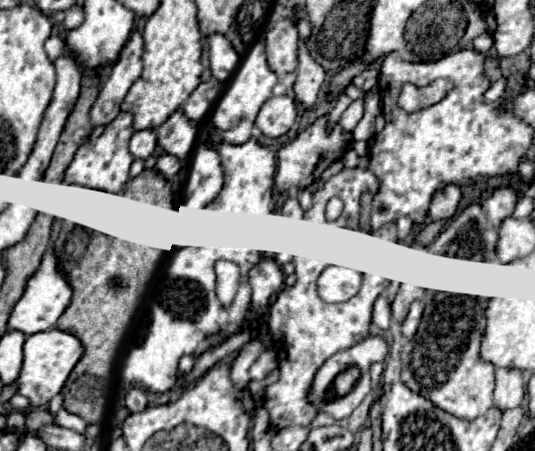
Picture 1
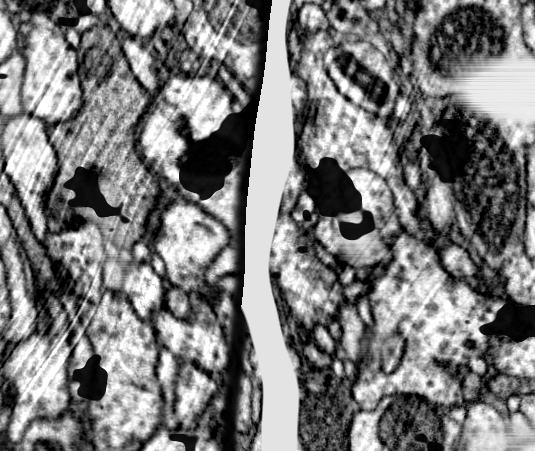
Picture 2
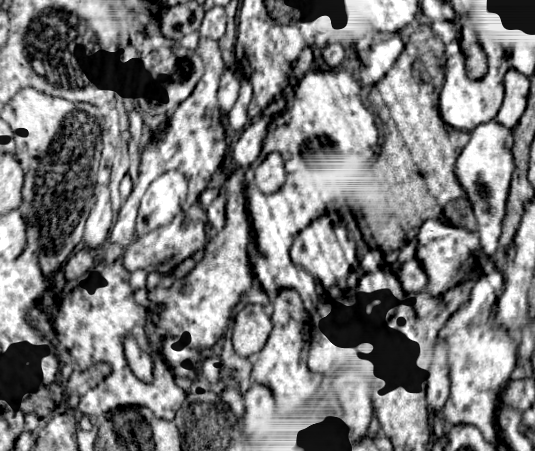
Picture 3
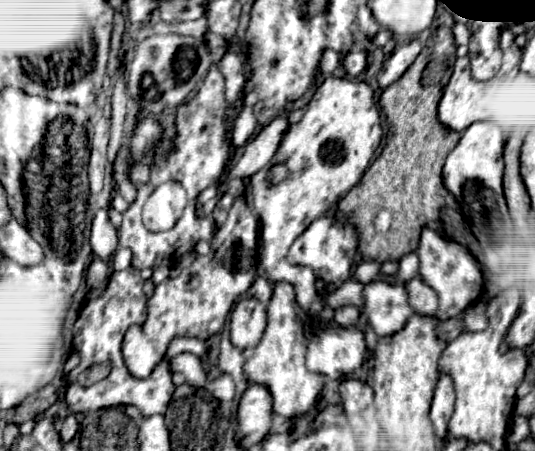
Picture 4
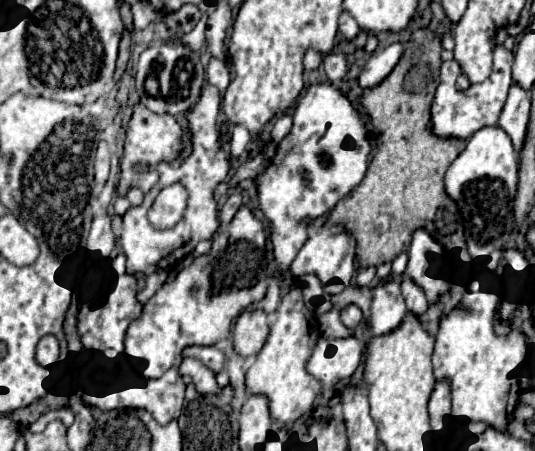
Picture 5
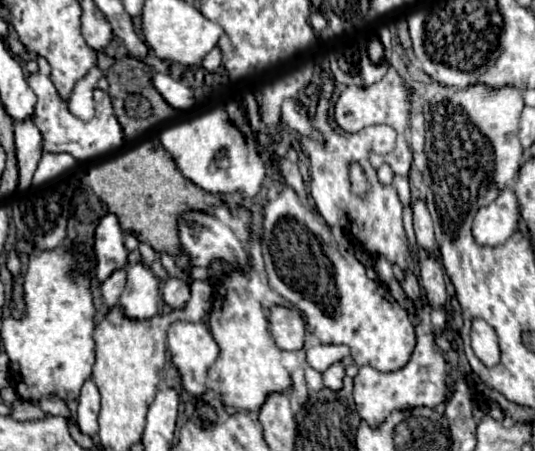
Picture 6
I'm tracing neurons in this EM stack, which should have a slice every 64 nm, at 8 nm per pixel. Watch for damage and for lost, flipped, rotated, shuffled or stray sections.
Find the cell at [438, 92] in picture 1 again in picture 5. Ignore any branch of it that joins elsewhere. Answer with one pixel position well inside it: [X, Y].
[195, 311]

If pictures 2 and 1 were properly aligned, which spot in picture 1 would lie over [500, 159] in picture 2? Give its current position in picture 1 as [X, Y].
[466, 332]

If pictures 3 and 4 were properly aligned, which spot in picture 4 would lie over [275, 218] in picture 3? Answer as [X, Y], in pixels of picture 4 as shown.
[279, 214]

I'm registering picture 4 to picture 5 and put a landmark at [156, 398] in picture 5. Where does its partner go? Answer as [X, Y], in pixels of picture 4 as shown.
[143, 399]

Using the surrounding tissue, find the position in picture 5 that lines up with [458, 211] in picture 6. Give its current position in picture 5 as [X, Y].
[56, 235]

